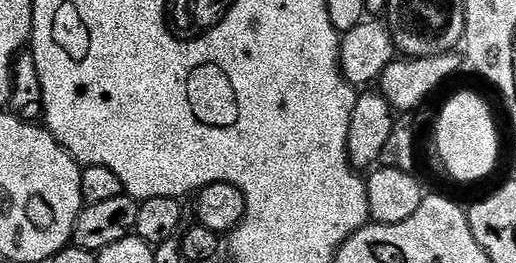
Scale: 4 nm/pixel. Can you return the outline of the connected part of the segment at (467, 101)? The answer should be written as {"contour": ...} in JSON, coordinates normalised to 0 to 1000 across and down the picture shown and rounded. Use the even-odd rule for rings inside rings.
{"contour":[[[891,350],[862,388],[845,456],[845,578],[862,646],[899,700],[938,684],[959,646],[969,608],[969,517],[961,506],[961,456],[934,369]]]}

